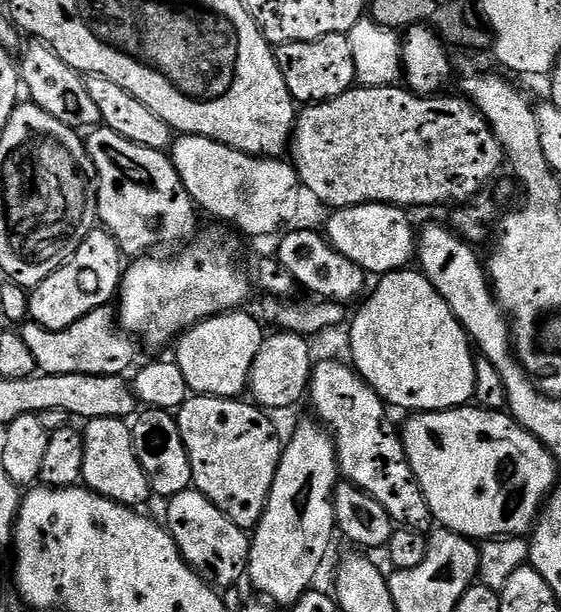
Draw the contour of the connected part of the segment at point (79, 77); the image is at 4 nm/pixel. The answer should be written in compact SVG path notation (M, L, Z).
M33 41L30 44L21 57L19 55L19 70L24 90L32 103L39 105L43 113L51 113L55 121L63 121L63 125L78 133L102 126L99 109L87 94L82 72L67 65L67 61L63 61L63 57L55 54L46 43Z

